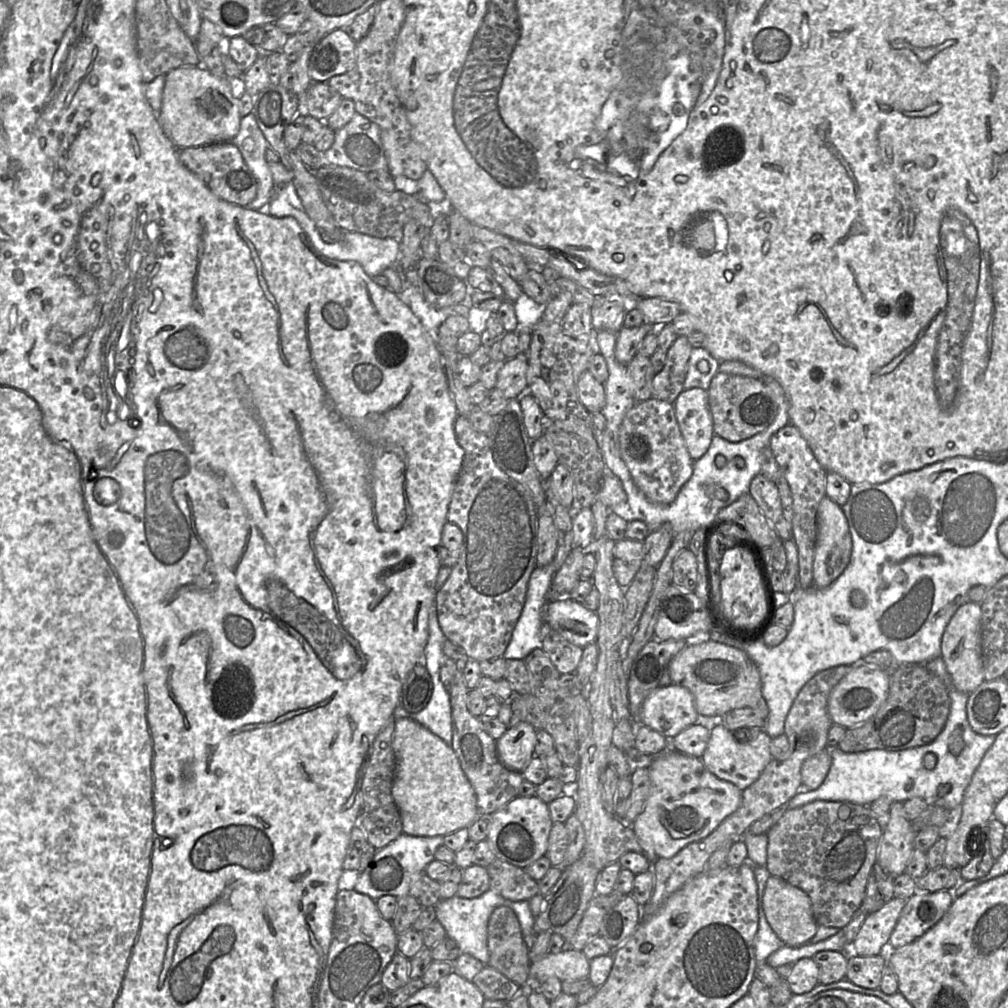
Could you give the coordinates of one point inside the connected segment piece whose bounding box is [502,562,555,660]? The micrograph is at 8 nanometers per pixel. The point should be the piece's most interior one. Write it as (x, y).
(527, 635)

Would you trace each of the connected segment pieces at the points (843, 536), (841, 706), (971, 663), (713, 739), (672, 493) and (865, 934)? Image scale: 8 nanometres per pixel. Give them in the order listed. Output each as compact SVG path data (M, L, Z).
M824 496L819 503L816 513L817 537L813 561L812 584L815 588L829 587L849 564L852 550L852 539L849 525L842 507Z
M857 664L832 689L828 699L828 712L834 724L852 728L873 717L887 698L889 671L865 664Z
M963 603L948 622L941 639L941 658L955 688L970 694L984 681L981 646L981 603Z
M718 721L710 731L709 741L701 760L715 776L733 783L743 791L758 779L761 772L772 760L770 751L772 738L763 728L739 728L736 731L744 732L747 741L738 741L734 731L728 730L721 721Z
M655 397L636 403L620 425L619 447L634 483L653 503L671 504L692 475L694 461L686 448L672 403Z
M894 897L878 911L868 914L851 944L851 952L858 956L885 954L906 901Z

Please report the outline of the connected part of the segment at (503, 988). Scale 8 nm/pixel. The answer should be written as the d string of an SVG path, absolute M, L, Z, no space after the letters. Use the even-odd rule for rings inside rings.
M484 966L472 980L487 1000L509 1001L520 992L520 986L509 980L498 970Z

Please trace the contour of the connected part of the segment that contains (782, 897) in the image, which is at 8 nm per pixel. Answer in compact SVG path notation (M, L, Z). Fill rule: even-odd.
M770 875L768 878L763 895L763 909L770 927L786 946L799 947L807 944L817 932L819 925L814 918L808 895L779 877Z

